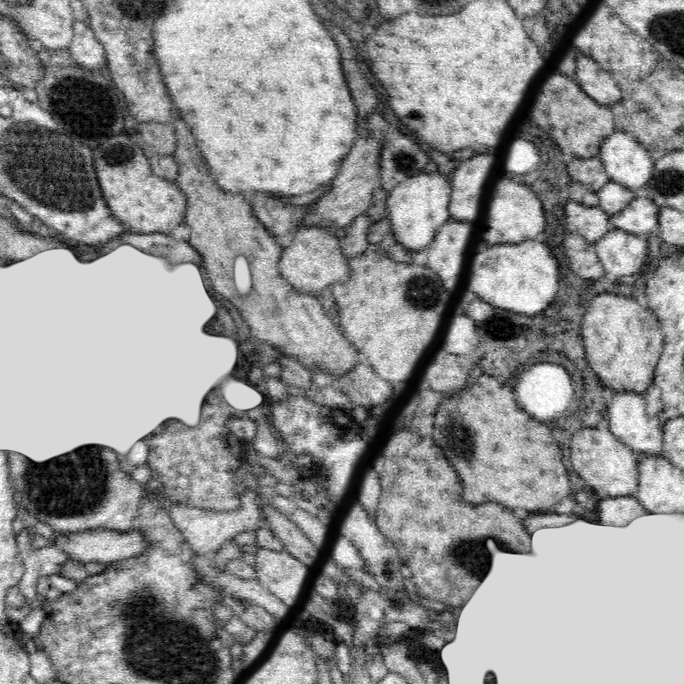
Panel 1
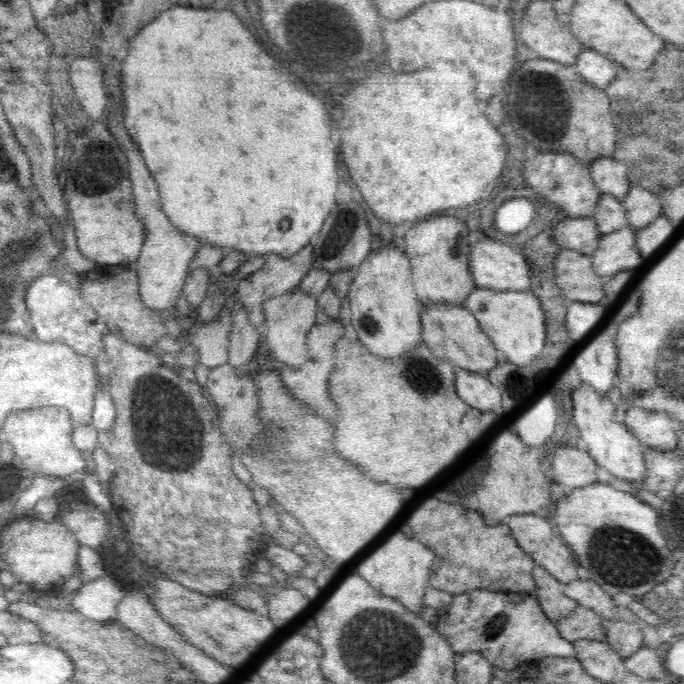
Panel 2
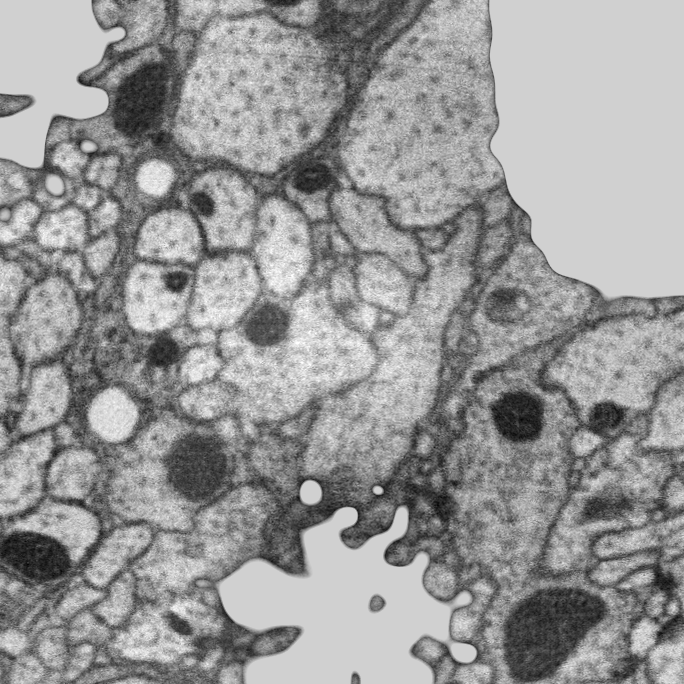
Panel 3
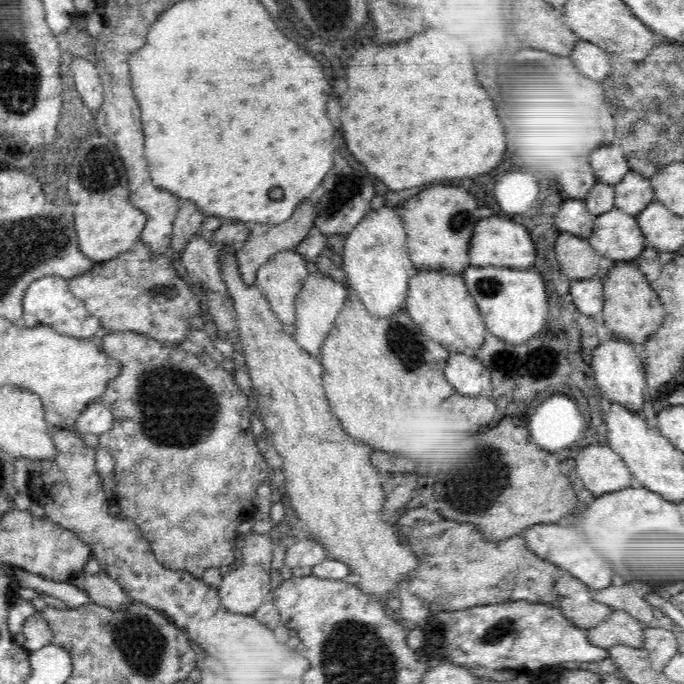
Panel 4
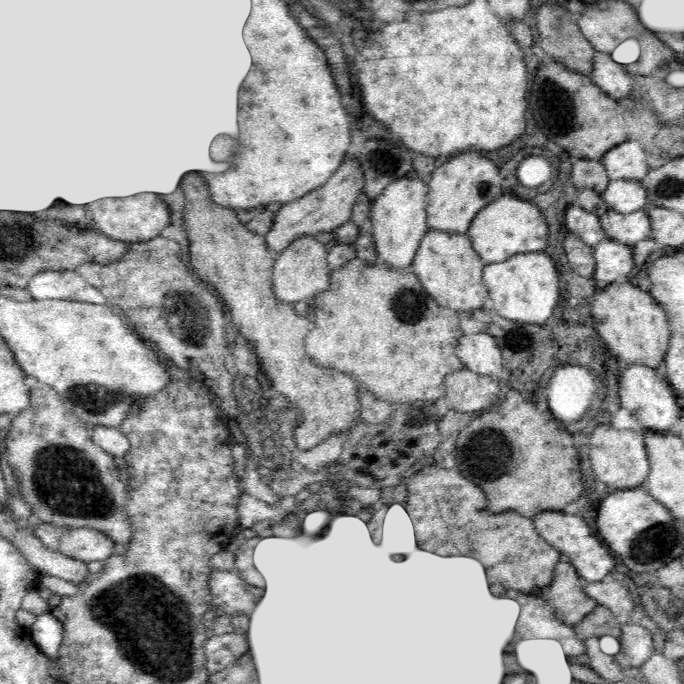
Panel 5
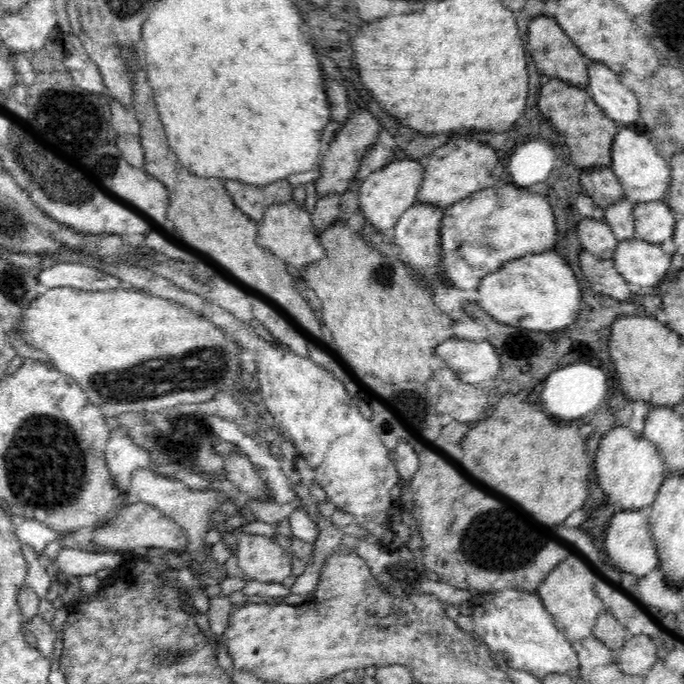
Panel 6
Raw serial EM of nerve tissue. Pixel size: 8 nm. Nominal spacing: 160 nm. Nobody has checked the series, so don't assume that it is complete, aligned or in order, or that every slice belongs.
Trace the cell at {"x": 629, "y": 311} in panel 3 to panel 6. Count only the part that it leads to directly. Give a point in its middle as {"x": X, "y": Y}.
{"x": 62, "y": 274}

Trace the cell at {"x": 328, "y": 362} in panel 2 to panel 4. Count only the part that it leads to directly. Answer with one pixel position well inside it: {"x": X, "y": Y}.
{"x": 323, "y": 296}

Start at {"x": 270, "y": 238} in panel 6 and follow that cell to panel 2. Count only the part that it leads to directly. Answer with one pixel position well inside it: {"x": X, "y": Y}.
{"x": 289, "y": 319}

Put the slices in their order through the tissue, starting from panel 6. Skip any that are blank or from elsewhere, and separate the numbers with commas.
6, 1, 5, 3, 4, 2

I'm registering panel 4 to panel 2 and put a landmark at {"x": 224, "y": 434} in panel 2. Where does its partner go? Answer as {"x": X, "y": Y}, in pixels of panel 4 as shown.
{"x": 243, "y": 402}

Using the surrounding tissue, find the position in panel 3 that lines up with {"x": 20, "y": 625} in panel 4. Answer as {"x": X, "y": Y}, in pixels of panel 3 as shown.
{"x": 676, "y": 615}

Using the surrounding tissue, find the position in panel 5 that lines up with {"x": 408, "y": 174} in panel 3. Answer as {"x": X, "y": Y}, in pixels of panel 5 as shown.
{"x": 275, "y": 173}

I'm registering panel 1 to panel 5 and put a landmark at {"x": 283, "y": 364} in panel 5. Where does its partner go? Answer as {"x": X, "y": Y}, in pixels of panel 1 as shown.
{"x": 296, "y": 365}

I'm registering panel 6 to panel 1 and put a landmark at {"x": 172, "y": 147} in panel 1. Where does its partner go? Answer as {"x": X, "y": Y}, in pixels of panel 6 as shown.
{"x": 149, "y": 159}

